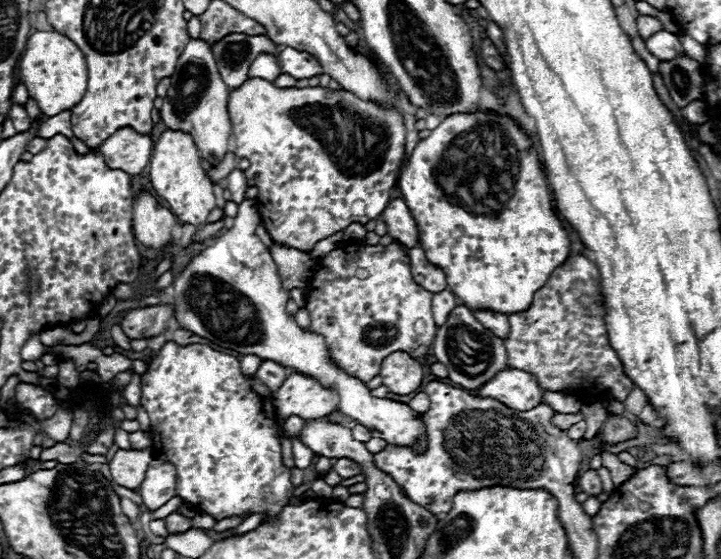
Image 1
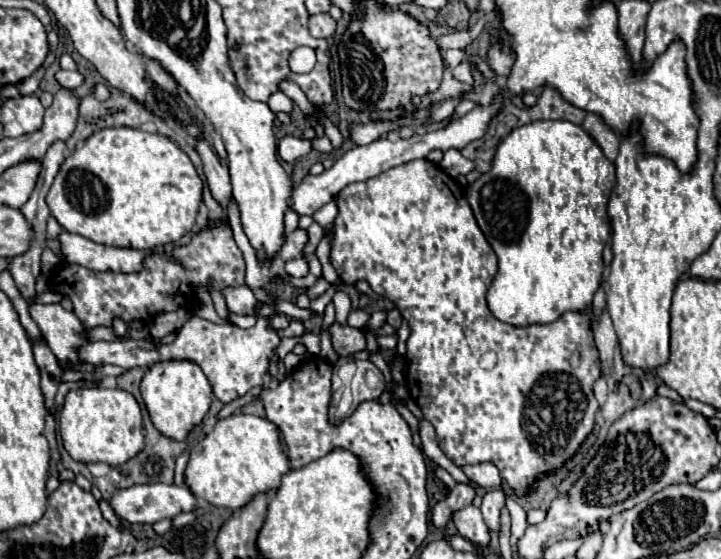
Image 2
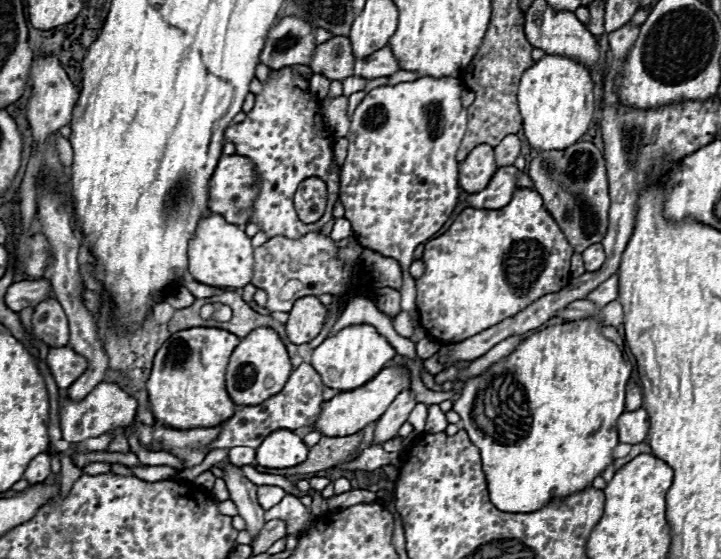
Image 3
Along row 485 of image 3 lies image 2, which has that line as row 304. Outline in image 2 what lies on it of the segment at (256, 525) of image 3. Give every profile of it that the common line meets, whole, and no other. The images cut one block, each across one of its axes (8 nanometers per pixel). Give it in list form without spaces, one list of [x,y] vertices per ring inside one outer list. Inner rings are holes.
[[[242,284],[242,286],[228,286],[222,290],[228,310],[234,314],[254,314],[256,310],[256,296],[254,292]]]

